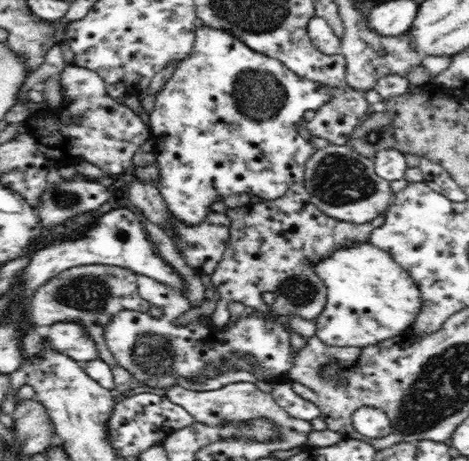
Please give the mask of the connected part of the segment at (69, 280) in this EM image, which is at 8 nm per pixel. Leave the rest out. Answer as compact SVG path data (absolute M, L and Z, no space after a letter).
M81 265L58 273L40 285L34 291L33 298L29 301L31 306L31 317L33 323L45 330L47 326L58 322L72 322L84 326L84 333L88 334L90 340L94 340L94 346L98 350L98 359L110 366L114 377L114 388L112 392L126 394L131 390L141 388L144 382L134 379L127 369L124 369L115 359L110 350L106 348L102 331L108 325L108 321L118 312L124 310L141 311L147 313L152 304L138 293L136 289L137 273L127 267L112 265Z

